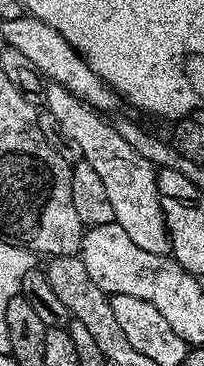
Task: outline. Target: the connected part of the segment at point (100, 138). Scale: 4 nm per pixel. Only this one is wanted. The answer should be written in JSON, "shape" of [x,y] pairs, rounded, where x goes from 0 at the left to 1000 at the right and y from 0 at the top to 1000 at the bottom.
{"shape":[[[250,227],[221,243],[221,298],[260,309],[299,336],[299,352],[338,369],[353,399],[397,415],[402,437],[436,443],[456,467],[495,478],[534,555],[554,555],[559,607],[613,620],[632,653],[691,675],[691,686],[750,686],[750,697],[819,697],[838,686],[838,656],[819,639],[819,612],[789,577],[765,454],[730,445],[593,369],[574,369],[559,339],[520,331],[500,306],[471,303],[387,268],[358,262],[319,238]]]}

